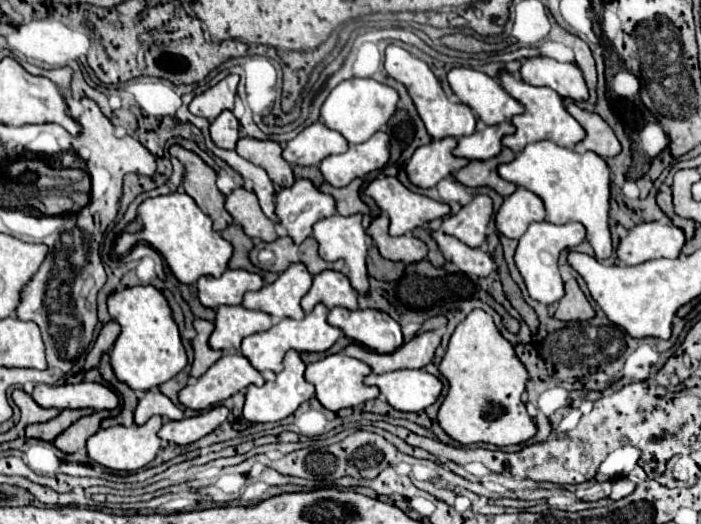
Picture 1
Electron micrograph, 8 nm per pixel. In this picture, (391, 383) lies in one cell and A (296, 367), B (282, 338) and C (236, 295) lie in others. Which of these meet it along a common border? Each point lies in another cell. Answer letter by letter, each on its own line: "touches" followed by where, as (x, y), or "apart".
A: apart
B: apart
C: apart

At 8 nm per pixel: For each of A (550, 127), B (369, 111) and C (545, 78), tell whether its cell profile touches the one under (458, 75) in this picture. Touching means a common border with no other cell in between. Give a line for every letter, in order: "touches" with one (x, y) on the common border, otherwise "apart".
A: touches (512, 97)
B: apart
C: apart

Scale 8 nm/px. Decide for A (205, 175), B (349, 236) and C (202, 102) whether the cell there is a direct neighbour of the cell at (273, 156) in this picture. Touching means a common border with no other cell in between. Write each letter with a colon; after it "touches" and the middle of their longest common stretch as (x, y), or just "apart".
A: apart
B: apart
C: apart

